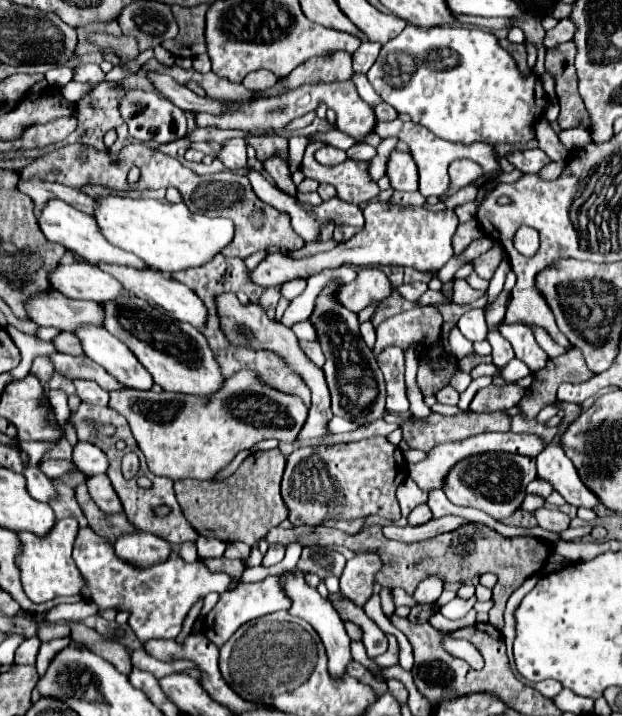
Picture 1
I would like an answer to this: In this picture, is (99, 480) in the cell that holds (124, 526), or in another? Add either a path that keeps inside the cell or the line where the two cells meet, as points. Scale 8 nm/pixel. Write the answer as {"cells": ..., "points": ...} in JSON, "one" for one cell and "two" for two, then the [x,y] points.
{"cells":"two","points":[[86,482],[90,497],[94,500],[94,503],[96,503],[96,505],[102,511],[105,511],[106,513],[123,512]]}

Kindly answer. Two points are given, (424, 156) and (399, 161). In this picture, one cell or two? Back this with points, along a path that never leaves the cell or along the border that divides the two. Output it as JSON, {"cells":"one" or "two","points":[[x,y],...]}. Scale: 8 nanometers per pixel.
{"cells":"two","points":[[409,152],[412,154],[412,157],[414,158],[414,161],[416,162],[418,168],[418,190]]}

